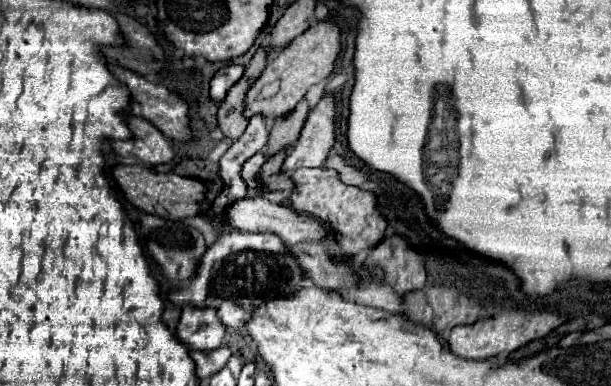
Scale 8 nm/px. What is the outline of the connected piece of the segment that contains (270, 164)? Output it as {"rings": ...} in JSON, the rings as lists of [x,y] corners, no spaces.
{"rings":[[[280,150],[274,156],[270,156],[268,162],[262,166],[262,172],[260,172],[258,180],[264,184],[264,188],[268,192],[274,192],[274,190],[292,190],[294,188],[294,184],[290,180],[290,174],[282,172],[284,158],[286,158],[286,150]]]}

